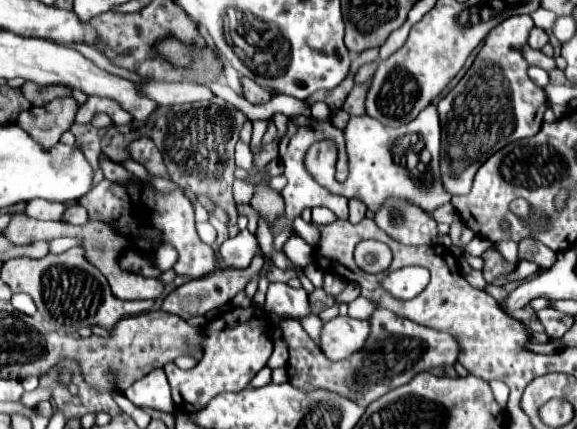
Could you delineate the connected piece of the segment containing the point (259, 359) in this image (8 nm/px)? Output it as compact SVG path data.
M235 307L229 313L221 313L221 317L209 323L203 331L203 359L195 369L183 371L175 363L165 367L177 409L183 411L185 405L191 405L191 409L199 411L221 391L241 391L249 385L273 353L273 341L265 335L265 317L267 315L255 307Z

